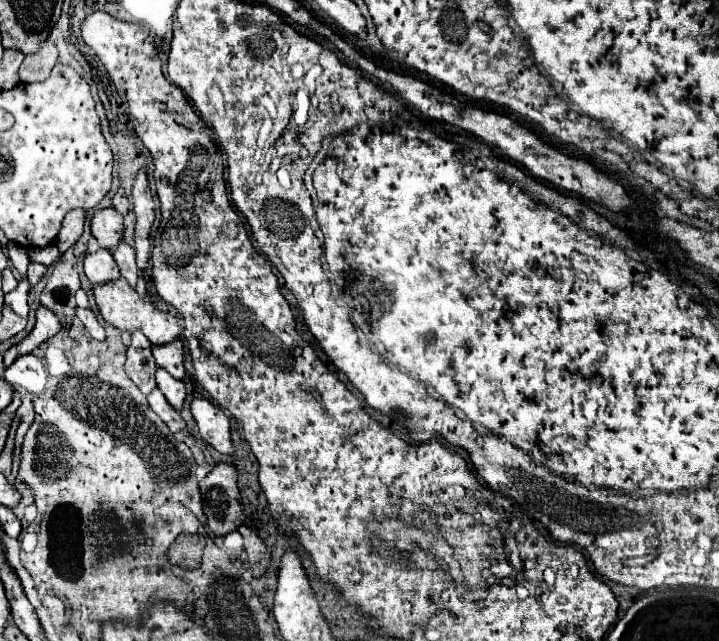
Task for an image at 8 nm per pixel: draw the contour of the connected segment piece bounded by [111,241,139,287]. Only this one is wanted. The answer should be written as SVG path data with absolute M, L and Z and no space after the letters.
M121 241L115 249L111 249L117 265L119 265L119 271L121 275L129 281L131 287L137 285L137 279L139 279L139 269L137 269L137 263L135 263L135 249L131 245L127 245L125 241Z

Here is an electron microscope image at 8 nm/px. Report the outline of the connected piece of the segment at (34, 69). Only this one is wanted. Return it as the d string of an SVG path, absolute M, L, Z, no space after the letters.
M43 41L37 53L25 57L23 75L27 81L43 81L55 63L57 63L57 47L49 41Z

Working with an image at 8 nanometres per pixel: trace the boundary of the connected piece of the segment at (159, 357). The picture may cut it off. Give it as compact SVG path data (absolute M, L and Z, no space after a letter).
M175 339L167 347L153 347L153 357L161 369L171 373L175 379L185 379L185 365L183 365L183 343Z

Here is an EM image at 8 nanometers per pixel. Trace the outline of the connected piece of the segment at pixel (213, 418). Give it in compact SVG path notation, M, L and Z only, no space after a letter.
M197 397L191 403L191 413L197 421L197 427L201 431L203 441L213 445L219 453L233 455L235 447L231 441L231 427L225 413L211 401Z

